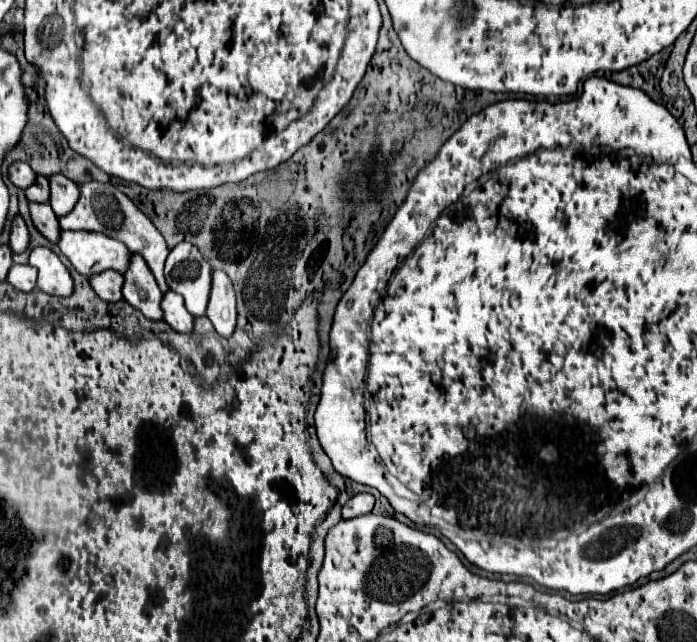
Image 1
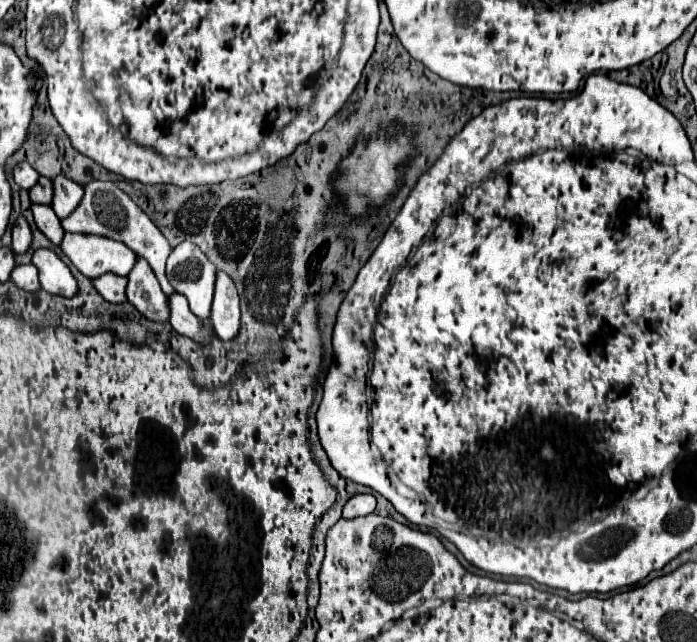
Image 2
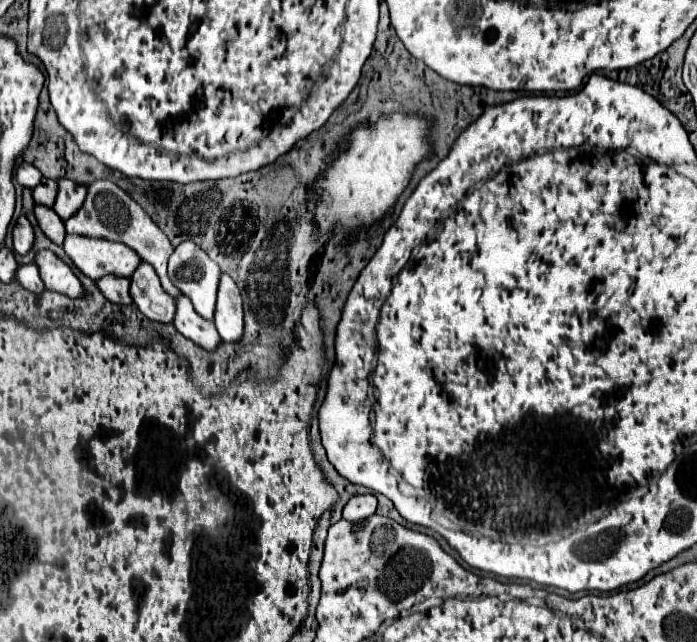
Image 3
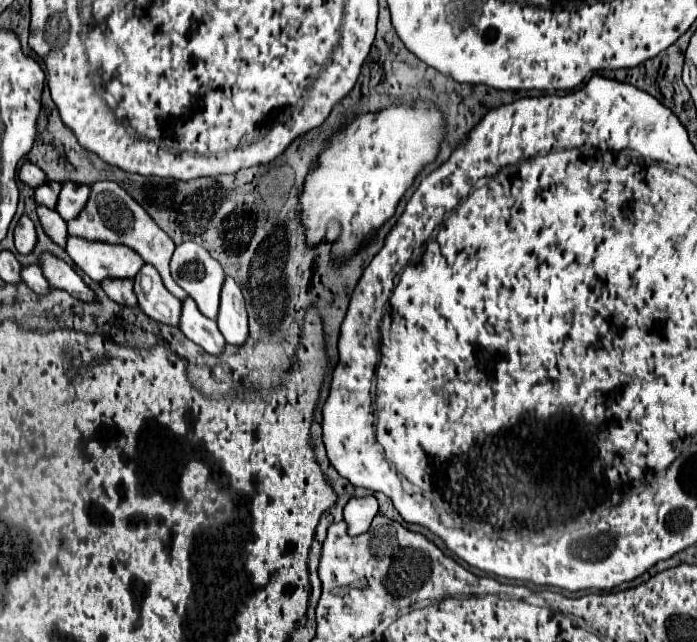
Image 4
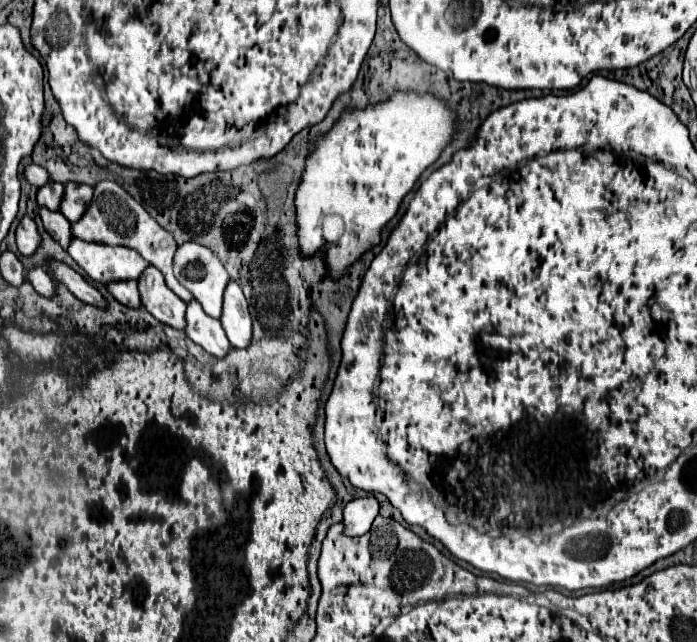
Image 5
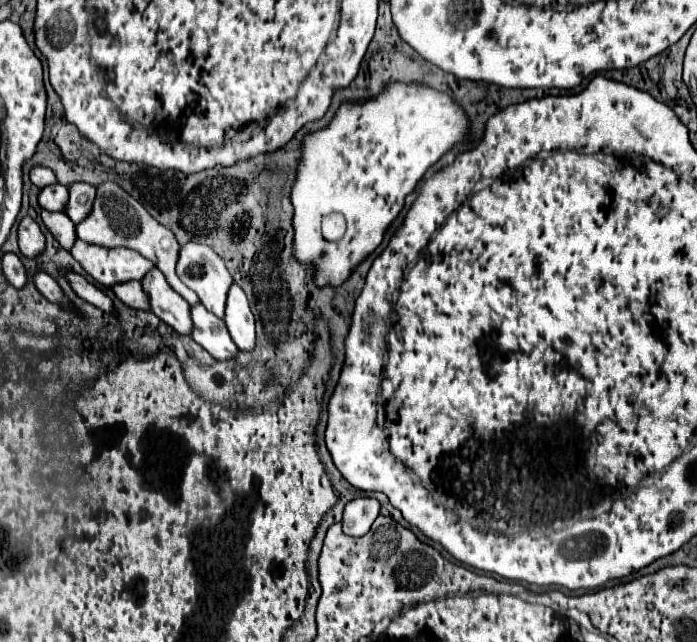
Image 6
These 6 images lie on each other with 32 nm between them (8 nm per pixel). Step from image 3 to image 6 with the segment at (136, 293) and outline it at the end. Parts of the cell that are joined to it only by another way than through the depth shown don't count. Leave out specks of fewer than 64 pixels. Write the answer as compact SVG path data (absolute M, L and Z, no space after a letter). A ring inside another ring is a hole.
M152 268L148 276L140 282L144 292L148 292L148 302L150 302L150 312L154 312L162 322L172 326L180 334L190 334L192 322L188 316L188 302L178 296L162 276L158 268Z

